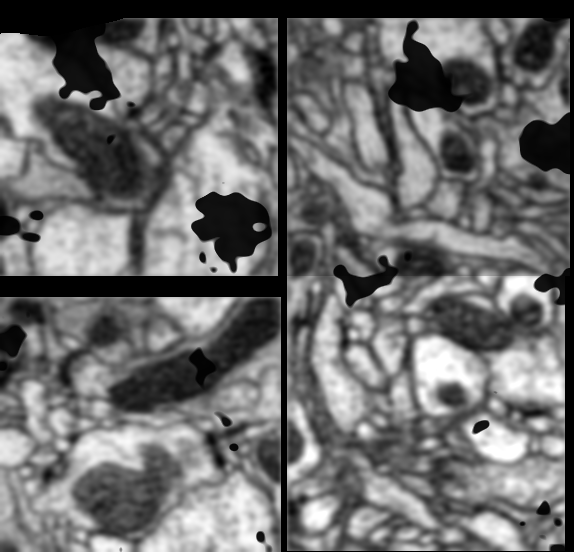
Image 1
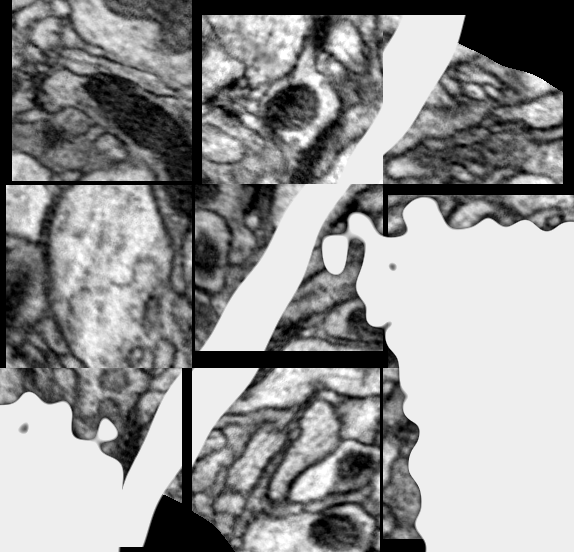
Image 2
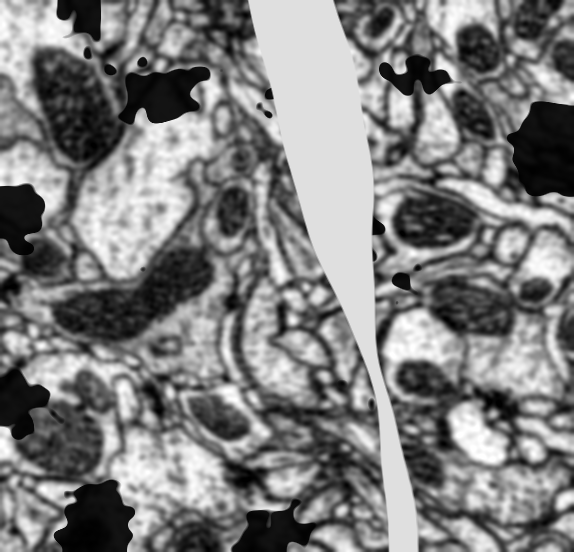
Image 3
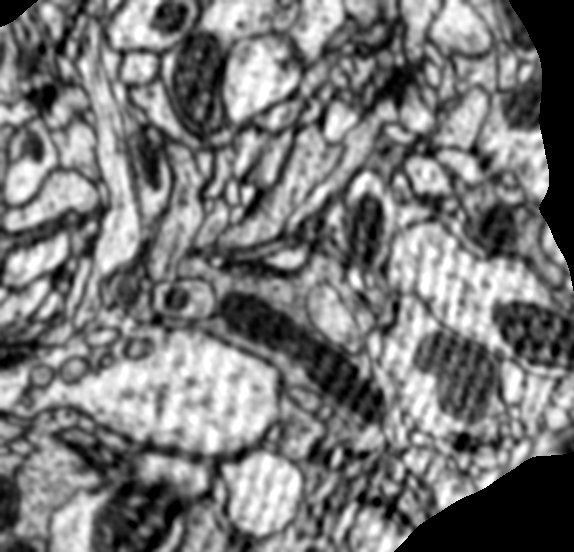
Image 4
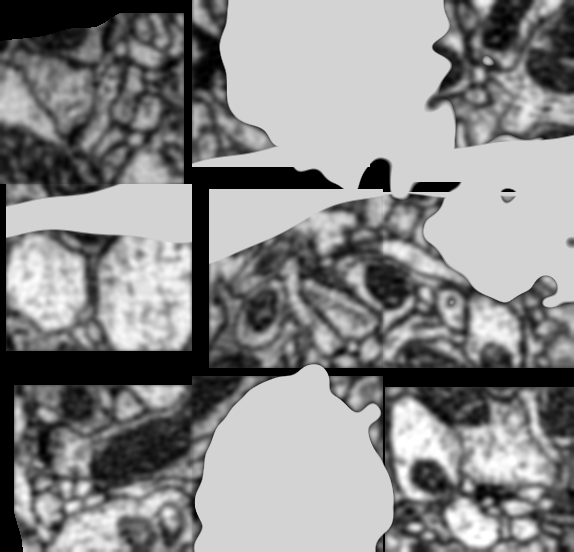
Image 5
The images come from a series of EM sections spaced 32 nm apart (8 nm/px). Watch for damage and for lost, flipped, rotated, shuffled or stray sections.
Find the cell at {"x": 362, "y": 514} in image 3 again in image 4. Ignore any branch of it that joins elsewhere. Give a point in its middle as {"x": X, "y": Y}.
{"x": 433, "y": 74}

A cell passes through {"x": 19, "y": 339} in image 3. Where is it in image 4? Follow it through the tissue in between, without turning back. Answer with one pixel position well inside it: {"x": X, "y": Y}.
{"x": 416, "y": 460}

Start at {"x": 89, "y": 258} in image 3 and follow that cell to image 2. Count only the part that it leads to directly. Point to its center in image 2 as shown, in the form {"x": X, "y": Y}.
{"x": 109, "y": 144}

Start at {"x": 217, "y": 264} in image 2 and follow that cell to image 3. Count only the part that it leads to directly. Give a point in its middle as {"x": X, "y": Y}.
{"x": 230, "y": 217}

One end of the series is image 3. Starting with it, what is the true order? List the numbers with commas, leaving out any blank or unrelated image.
3, 5, 1, 2, 4

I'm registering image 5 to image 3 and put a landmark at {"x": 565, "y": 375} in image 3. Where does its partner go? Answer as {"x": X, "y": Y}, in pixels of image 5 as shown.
{"x": 557, "y": 461}

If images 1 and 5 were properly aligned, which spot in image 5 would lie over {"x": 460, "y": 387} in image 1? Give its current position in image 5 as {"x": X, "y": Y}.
{"x": 436, "y": 467}

